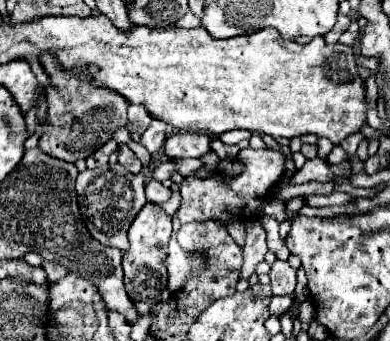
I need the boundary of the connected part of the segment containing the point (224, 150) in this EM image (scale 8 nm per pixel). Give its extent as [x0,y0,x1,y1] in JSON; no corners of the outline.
[211,137,237,161]

